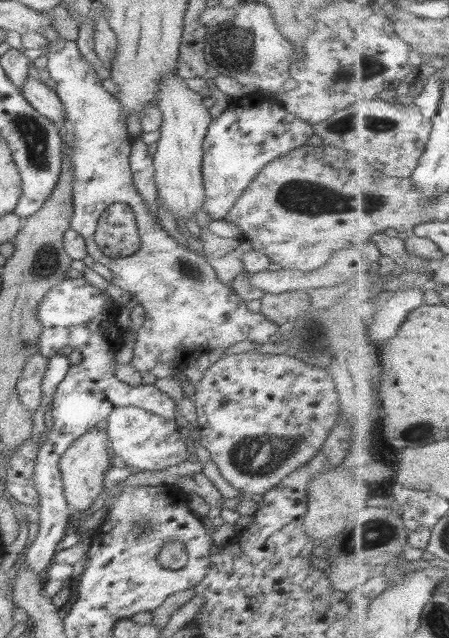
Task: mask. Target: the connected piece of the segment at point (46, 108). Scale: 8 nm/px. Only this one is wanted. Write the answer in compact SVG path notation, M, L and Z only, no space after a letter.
M28 78L20 92L24 100L28 102L30 108L34 108L40 116L50 120L57 129L61 129L63 126L63 106L57 95L52 92L42 81L38 82L31 78Z

